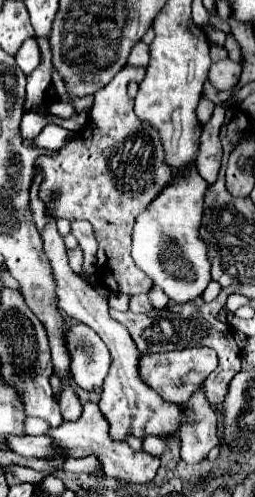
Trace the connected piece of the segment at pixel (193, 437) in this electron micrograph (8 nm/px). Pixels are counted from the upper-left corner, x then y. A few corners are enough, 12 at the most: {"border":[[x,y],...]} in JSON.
{"border":[[200,391],[188,401],[180,455],[190,465],[221,444],[218,413]]}

